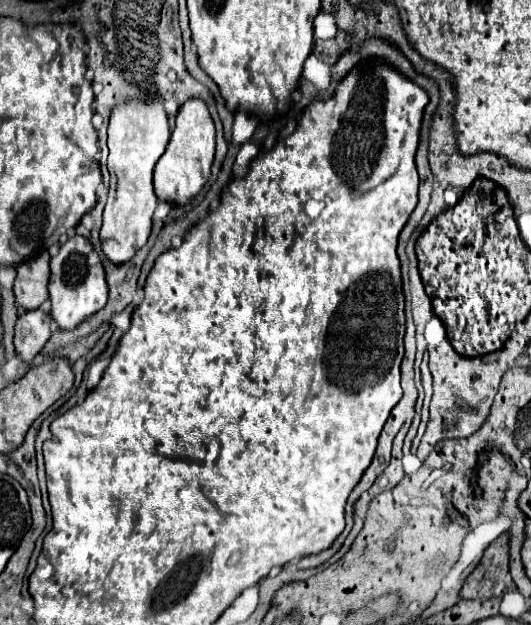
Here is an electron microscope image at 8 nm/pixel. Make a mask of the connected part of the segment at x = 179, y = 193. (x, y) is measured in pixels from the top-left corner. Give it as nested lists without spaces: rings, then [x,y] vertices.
[[[202,98],[186,100],[176,114],[176,126],[168,148],[154,168],[154,190],[158,198],[170,200],[174,204],[184,204],[202,190],[210,178],[210,166],[214,160],[214,136],[216,128],[206,102]]]

